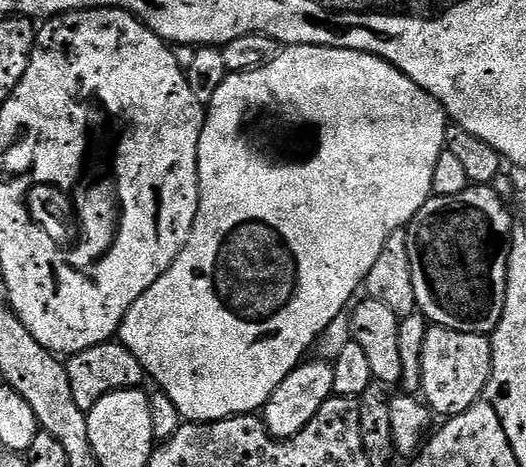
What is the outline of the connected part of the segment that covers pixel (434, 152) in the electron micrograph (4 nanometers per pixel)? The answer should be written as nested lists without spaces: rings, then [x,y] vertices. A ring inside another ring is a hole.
[[[293,44],[284,47],[279,56],[273,58],[273,62],[269,62],[257,70],[230,73],[225,78],[225,82],[221,82],[217,94],[213,94],[211,103],[206,105],[203,129],[199,139],[199,205],[197,206],[197,218],[193,222],[193,230],[189,234],[181,254],[177,254],[177,258],[169,266],[169,270],[165,270],[165,274],[161,274],[161,278],[157,278],[157,282],[153,282],[153,286],[149,286],[149,290],[145,290],[145,294],[141,294],[141,298],[137,298],[137,302],[133,302],[129,314],[125,314],[123,324],[117,333],[121,343],[135,355],[137,362],[141,362],[144,373],[150,379],[152,376],[159,383],[156,384],[158,391],[169,394],[169,398],[173,398],[173,406],[177,406],[177,410],[183,415],[184,421],[210,422],[213,420],[227,420],[231,416],[255,414],[262,409],[268,398],[273,394],[273,390],[277,390],[277,386],[281,386],[281,382],[285,382],[288,374],[298,364],[303,363],[305,357],[310,353],[307,351],[310,348],[312,351],[316,347],[319,335],[325,330],[325,326],[329,326],[329,322],[333,322],[333,318],[342,316],[348,311],[349,305],[356,299],[355,291],[358,288],[360,291],[364,287],[369,270],[373,270],[373,262],[377,262],[377,257],[381,254],[381,246],[385,246],[385,242],[393,233],[406,229],[407,225],[411,223],[411,219],[417,214],[417,210],[421,206],[425,206],[425,202],[431,199],[433,169],[437,167],[437,158],[441,158],[441,154],[445,151],[448,127],[449,117],[447,111],[441,106],[441,102],[437,102],[437,98],[433,98],[428,92],[421,90],[421,86],[417,86],[417,82],[413,82],[405,74],[401,74],[401,70],[397,70],[389,62],[361,50],[326,48],[324,44]]]

